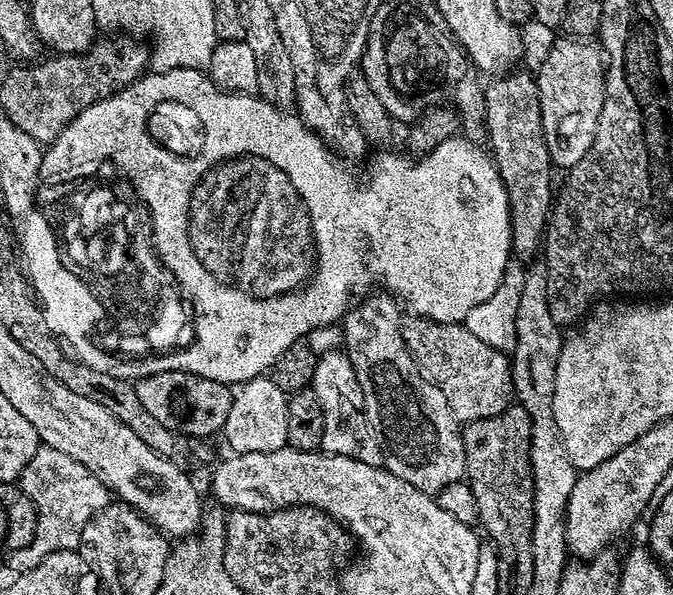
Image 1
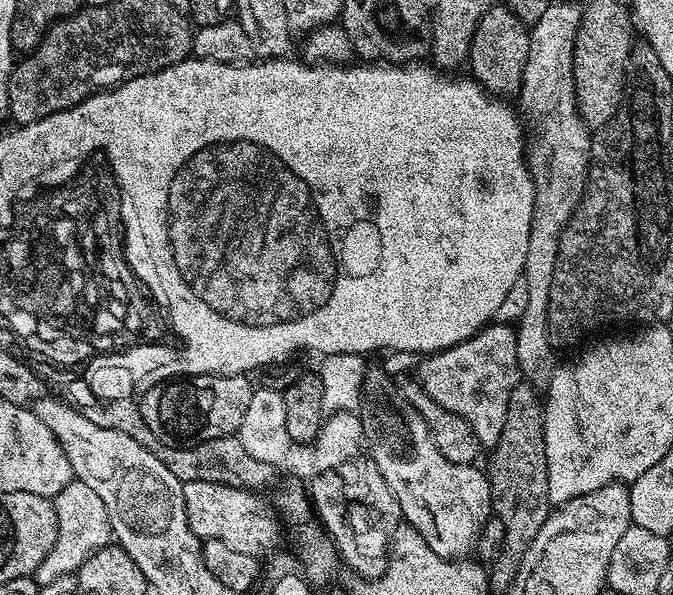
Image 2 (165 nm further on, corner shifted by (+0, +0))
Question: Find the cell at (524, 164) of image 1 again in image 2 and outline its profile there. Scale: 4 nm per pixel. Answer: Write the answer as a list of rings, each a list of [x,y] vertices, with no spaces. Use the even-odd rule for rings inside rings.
[[[494,4],[479,20],[471,42],[468,68],[472,70],[471,77],[489,95],[515,95],[519,91],[526,59],[529,58],[529,31],[529,27],[504,4]]]

